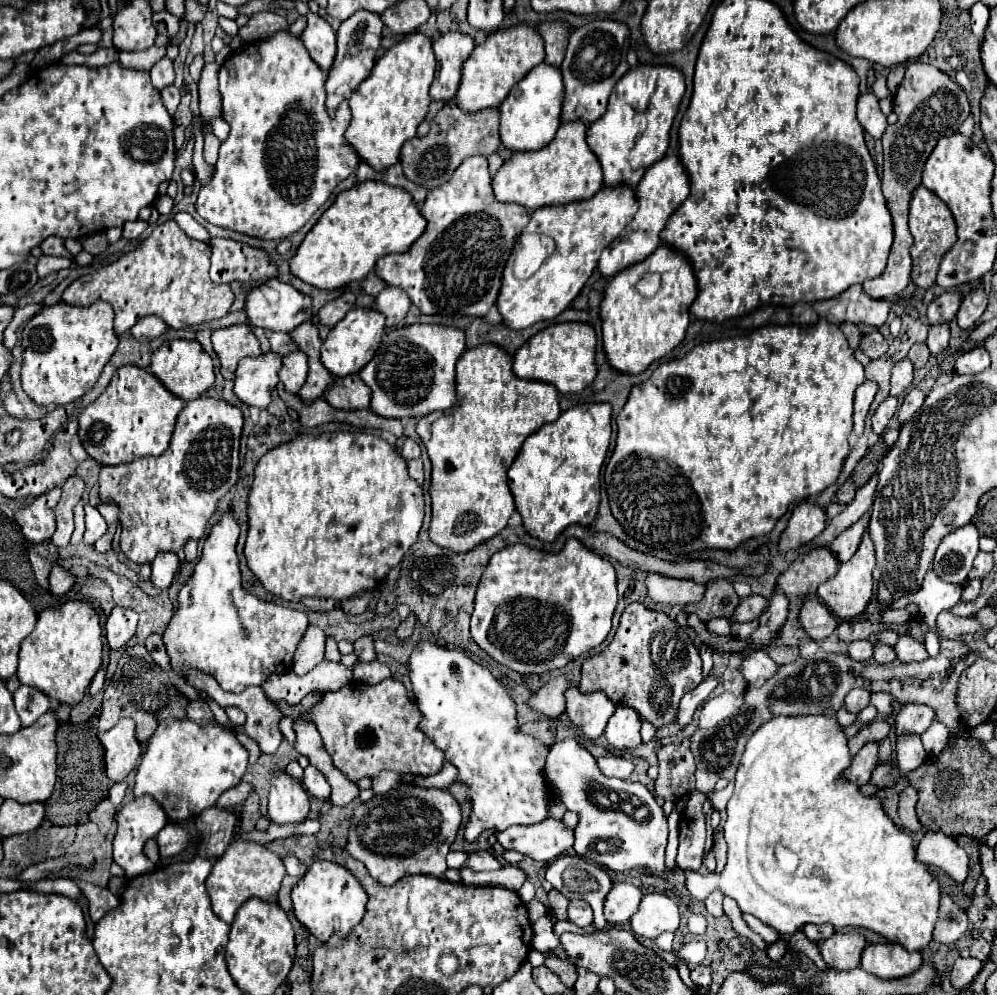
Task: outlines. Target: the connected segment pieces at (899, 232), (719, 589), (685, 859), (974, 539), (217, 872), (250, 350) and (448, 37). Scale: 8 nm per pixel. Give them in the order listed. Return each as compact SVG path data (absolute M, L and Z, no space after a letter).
M912 62L906 68L906 76L902 84L898 86L898 92L892 100L894 112L898 114L898 122L894 126L888 126L882 144L884 144L884 174L882 174L882 192L888 202L888 210L894 220L894 244L890 250L888 266L882 274L882 278L866 280L864 292L870 298L876 300L892 300L898 294L904 292L904 288L910 284L912 274L912 256L910 248L914 244L914 238L908 230L908 200L910 192L920 184L922 168L934 150L936 142L944 136L952 136L958 132L966 116L970 114L970 102L962 90L946 72L940 68L926 64L926 62Z
M710 580L704 588L706 588L704 598L696 604L686 604L684 612L696 614L702 622L712 620L712 618L728 618L740 600L732 588L732 582Z
M696 790L688 798L688 808L680 820L680 846L676 864L682 870L698 870L704 858L704 838L706 838L706 824L702 814L704 796Z
M966 524L948 534L934 556L934 572L952 584L960 584L968 578L972 560L978 554L978 530Z
M234 840L222 858L214 862L214 868L210 876L206 878L206 890L212 902L214 914L230 924L234 920L236 910L250 898L260 900L276 900L276 894L280 890L280 882L286 876L286 868L280 856L264 848L262 844L248 842L248 840Z
M230 326L212 332L212 348L220 358L220 372L224 378L234 378L234 370L244 356L262 354L260 342L250 330L250 326Z
M450 32L434 42L434 54L438 60L438 74L430 86L430 98L436 102L450 102L456 98L462 64L474 50L474 40L468 34Z

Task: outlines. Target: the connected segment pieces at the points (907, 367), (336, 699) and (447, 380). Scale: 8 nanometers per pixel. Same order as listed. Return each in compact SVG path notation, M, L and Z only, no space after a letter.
M908 358L900 360L892 368L892 380L890 380L890 394L900 396L908 386L912 384L912 362Z
M386 678L376 686L354 682L354 686L350 684L334 692L324 692L320 702L312 710L308 710L304 716L314 720L322 736L322 744L334 762L334 768L338 768L354 784L362 778L374 778L382 770L432 776L442 770L442 764L446 760L444 752L422 732L420 728L422 714L418 706L408 698L406 686L398 678Z
M410 324L390 330L374 358L366 368L360 370L362 382L372 390L372 412L384 418L418 418L434 410L448 410L456 402L456 360L466 350L466 338L460 328L438 326L438 324Z

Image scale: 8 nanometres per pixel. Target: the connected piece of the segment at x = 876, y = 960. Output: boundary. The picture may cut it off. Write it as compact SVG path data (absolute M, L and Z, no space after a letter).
M870 944L862 952L860 968L878 978L902 978L922 964L922 956L908 952L898 944Z

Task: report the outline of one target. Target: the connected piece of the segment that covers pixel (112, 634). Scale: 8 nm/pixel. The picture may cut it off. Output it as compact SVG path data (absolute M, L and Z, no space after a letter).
M116 606L106 620L106 640L108 640L110 648L116 650L116 648L124 646L134 636L136 624L138 624L136 612Z

